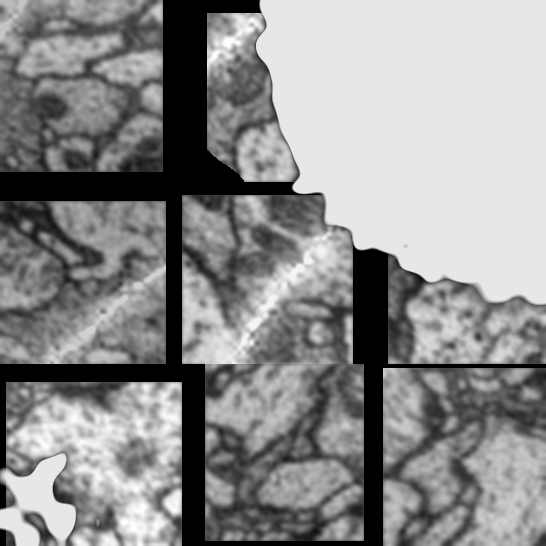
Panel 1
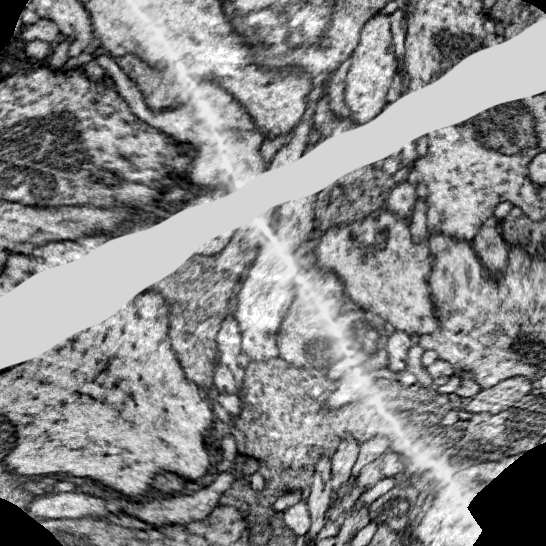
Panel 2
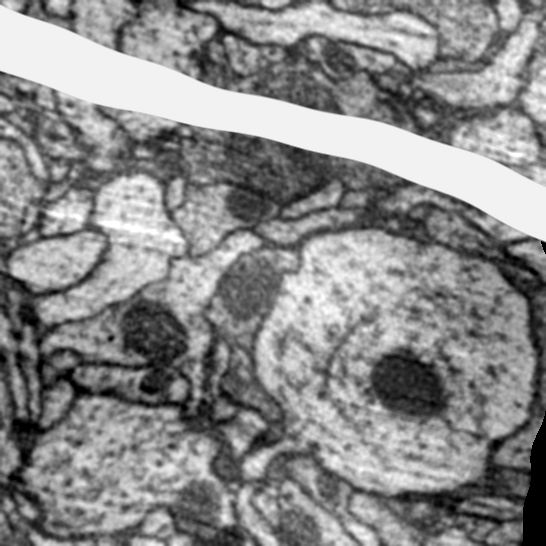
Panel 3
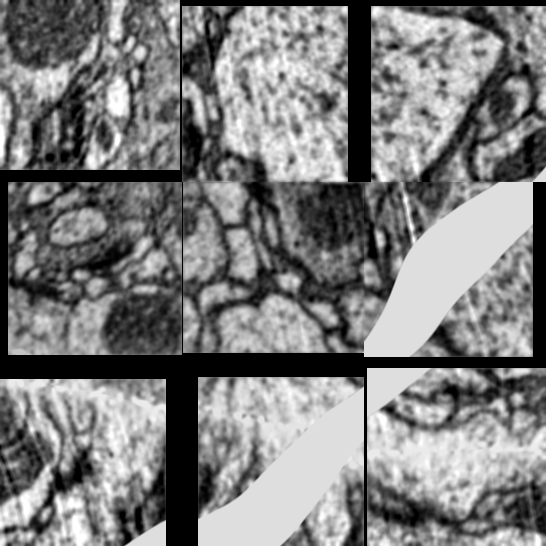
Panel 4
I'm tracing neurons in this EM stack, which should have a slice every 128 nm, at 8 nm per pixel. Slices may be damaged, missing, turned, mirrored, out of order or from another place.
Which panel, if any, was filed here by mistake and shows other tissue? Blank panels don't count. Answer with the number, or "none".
none

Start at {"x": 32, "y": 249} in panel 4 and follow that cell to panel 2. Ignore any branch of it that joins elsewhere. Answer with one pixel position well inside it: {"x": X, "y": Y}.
{"x": 469, "y": 389}

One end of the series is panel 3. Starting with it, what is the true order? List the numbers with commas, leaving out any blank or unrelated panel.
3, 4, 1, 2

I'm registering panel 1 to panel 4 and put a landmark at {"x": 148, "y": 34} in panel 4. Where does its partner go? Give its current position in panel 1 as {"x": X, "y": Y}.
{"x": 30, "y": 336}

